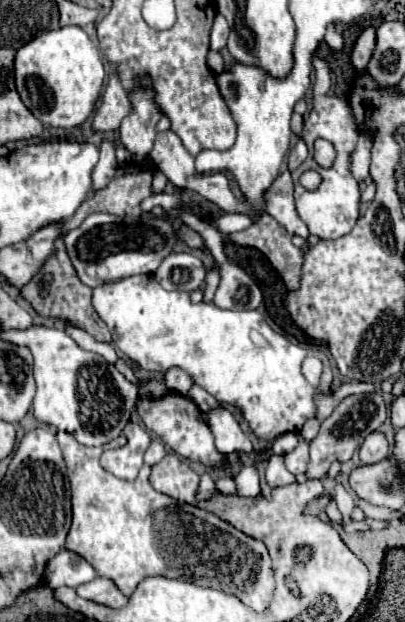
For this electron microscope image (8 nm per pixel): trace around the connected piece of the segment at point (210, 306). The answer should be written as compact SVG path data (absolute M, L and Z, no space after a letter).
M134 275L126 277L122 281L104 283L94 289L92 293L92 305L100 319L108 325L112 333L112 343L116 349L120 349L126 357L130 357L134 363L138 363L142 369L150 373L166 373L172 367L178 367L186 371L196 385L206 389L210 395L214 395L220 403L238 407L252 427L252 431L264 439L274 441L282 433L296 433L296 429L302 429L304 421L314 417L314 387L308 383L308 379L302 373L304 357L314 355L322 361L322 377L320 377L320 389L328 391L332 383L332 371L330 361L322 351L308 351L300 345L294 345L284 335L270 329L270 325L264 321L264 317L258 311L228 311L218 309L214 303L192 303L190 293L182 291L166 291L152 275Z

